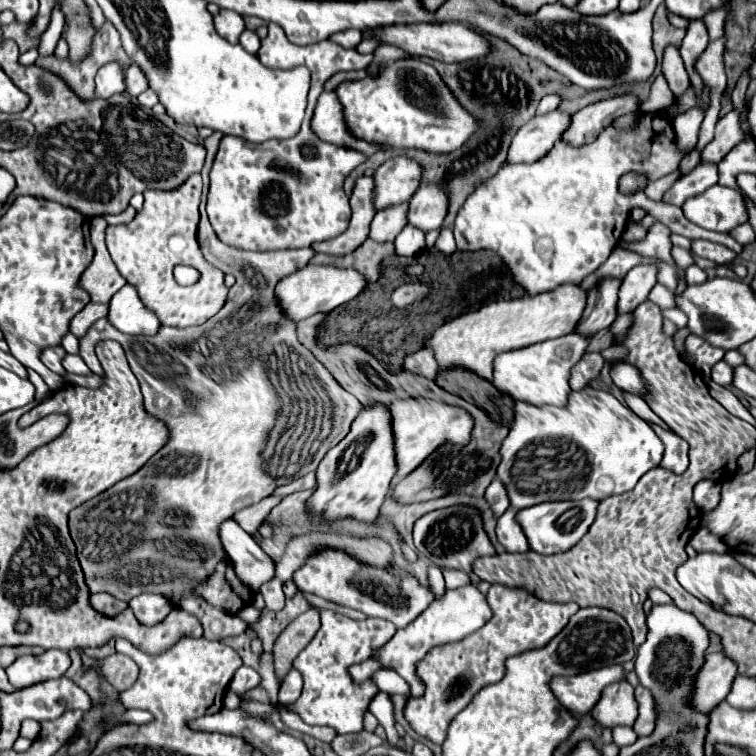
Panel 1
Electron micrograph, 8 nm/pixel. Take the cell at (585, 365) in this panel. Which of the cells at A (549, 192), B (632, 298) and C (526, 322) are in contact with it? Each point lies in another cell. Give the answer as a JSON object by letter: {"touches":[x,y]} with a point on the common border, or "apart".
{"A":"apart","B":"apart","C":"apart"}

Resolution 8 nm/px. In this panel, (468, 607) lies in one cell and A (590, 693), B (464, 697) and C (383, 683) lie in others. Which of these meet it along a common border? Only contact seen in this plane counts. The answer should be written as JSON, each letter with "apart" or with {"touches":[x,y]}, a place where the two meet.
{"A":"apart","B":{"touches":[449,642]},"C":{"touches":[402,678]}}

